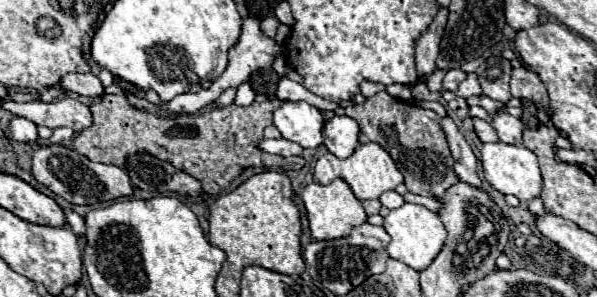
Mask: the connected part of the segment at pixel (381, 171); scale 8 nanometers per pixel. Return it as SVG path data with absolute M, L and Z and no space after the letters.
M375 142L361 144L361 146L359 146L349 158L345 158L345 160L339 160L339 158L333 156L333 154L321 156L321 158L317 160L317 164L315 164L313 174L315 174L315 180L317 180L319 184L329 184L329 182L333 182L335 178L345 180L345 182L351 186L353 194L355 194L359 200L379 198L383 192L393 190L395 186L399 186L399 184L403 182L403 174L397 170L397 166L395 166L395 162L391 160L391 156L389 156L379 144L375 144Z

